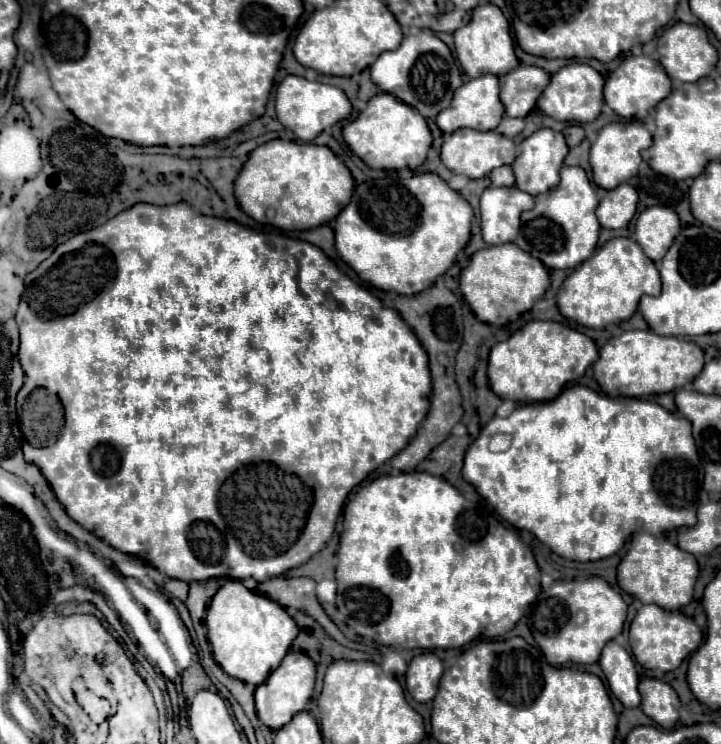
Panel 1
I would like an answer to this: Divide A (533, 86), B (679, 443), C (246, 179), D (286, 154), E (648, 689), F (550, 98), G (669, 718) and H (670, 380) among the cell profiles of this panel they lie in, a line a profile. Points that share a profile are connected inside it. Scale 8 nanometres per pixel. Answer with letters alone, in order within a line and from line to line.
A
B
C D
E G
F
H

